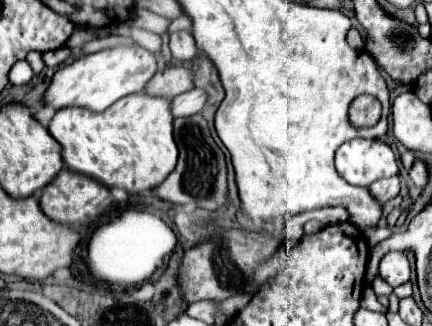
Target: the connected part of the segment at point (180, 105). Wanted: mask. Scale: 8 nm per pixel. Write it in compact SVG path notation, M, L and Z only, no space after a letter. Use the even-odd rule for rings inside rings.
M201 89L185 91L185 93L171 99L171 113L173 113L173 117L195 115L195 113L199 113L203 109L205 99L207 99L207 93L201 91Z

